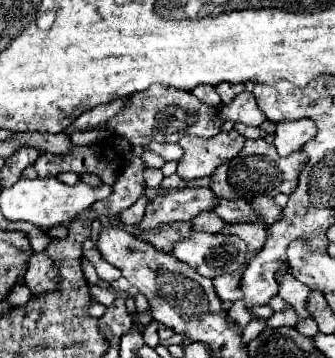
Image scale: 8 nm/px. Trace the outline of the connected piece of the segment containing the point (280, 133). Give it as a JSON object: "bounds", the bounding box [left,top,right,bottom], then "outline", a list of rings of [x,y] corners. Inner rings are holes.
{"bounds":[274,120,316,156],"outline":[[[292,120],[292,122],[278,122],[274,132],[274,146],[278,154],[288,156],[292,152],[302,150],[302,146],[316,136],[316,124],[312,120]]]}

